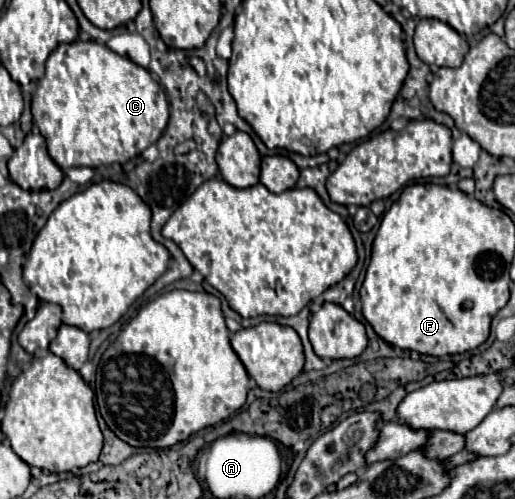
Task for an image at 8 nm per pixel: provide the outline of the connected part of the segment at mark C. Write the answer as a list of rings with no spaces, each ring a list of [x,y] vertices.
[[[74,41],[54,49],[46,61],[46,75],[40,79],[31,102],[33,122],[46,137],[48,153],[54,163],[66,171],[70,167],[102,167],[126,163],[138,157],[148,145],[156,143],[168,125],[168,101],[150,75],[150,71],[130,63],[122,55],[114,55],[106,45],[96,41]]]

